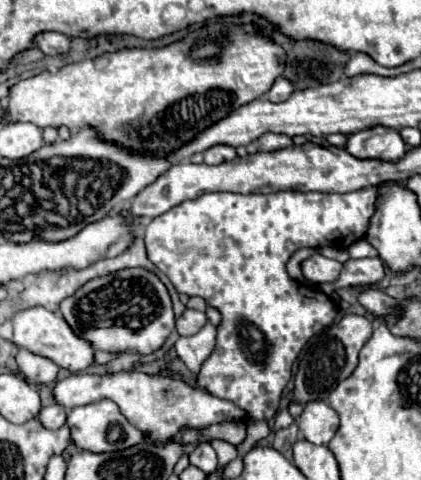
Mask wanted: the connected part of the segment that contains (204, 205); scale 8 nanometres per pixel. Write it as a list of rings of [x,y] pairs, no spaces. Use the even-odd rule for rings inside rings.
[[[363,188],[363,190],[355,190],[349,194],[335,194],[335,192],[271,192],[271,194],[233,194],[233,192],[211,192],[211,194],[203,194],[195,200],[187,200],[175,208],[171,208],[169,212],[157,216],[145,230],[145,246],[147,246],[147,256],[149,260],[167,274],[167,278],[171,280],[171,284],[177,288],[177,292],[189,294],[189,296],[201,296],[205,298],[207,306],[213,306],[221,312],[223,320],[219,324],[219,334],[217,334],[217,346],[213,350],[213,354],[207,358],[207,362],[203,364],[197,380],[199,384],[211,392],[217,398],[223,400],[231,400],[235,406],[243,408],[243,412],[247,412],[245,424],[251,422],[259,422],[259,420],[271,420],[279,408],[279,398],[283,388],[287,386],[289,378],[291,378],[291,366],[297,360],[299,352],[303,350],[303,346],[309,342],[311,336],[315,336],[317,332],[321,332],[323,328],[331,326],[335,316],[337,316],[337,306],[335,302],[323,294],[321,290],[313,290],[301,282],[293,282],[287,272],[285,272],[285,264],[291,258],[293,252],[297,252],[299,248],[319,248],[319,246],[333,246],[333,248],[347,248],[361,240],[367,234],[367,224],[375,212],[375,200],[379,198],[379,188]]]

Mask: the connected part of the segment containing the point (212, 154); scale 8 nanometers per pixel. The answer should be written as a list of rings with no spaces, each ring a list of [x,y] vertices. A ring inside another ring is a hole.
[[[217,144],[215,148],[209,148],[205,152],[205,162],[215,166],[215,164],[221,164],[221,162],[229,162],[233,160],[237,154],[235,154],[235,148],[227,148],[227,144]]]

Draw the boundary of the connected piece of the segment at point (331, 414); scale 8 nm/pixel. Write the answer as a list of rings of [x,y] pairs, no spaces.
[[[313,400],[305,404],[303,414],[299,416],[299,430],[305,434],[305,440],[311,444],[329,444],[339,428],[337,412],[323,400]]]

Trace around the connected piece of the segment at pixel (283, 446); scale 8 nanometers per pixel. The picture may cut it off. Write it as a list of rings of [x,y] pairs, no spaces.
[[[293,422],[289,428],[283,428],[283,430],[277,430],[275,432],[275,442],[273,442],[273,448],[277,452],[281,452],[287,460],[291,460],[291,448],[293,444],[297,442],[297,424]]]

